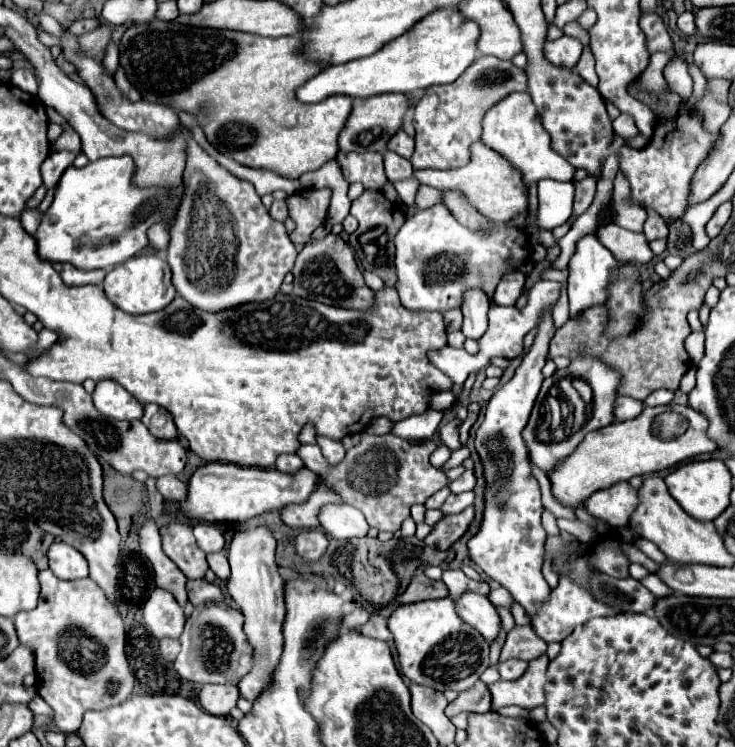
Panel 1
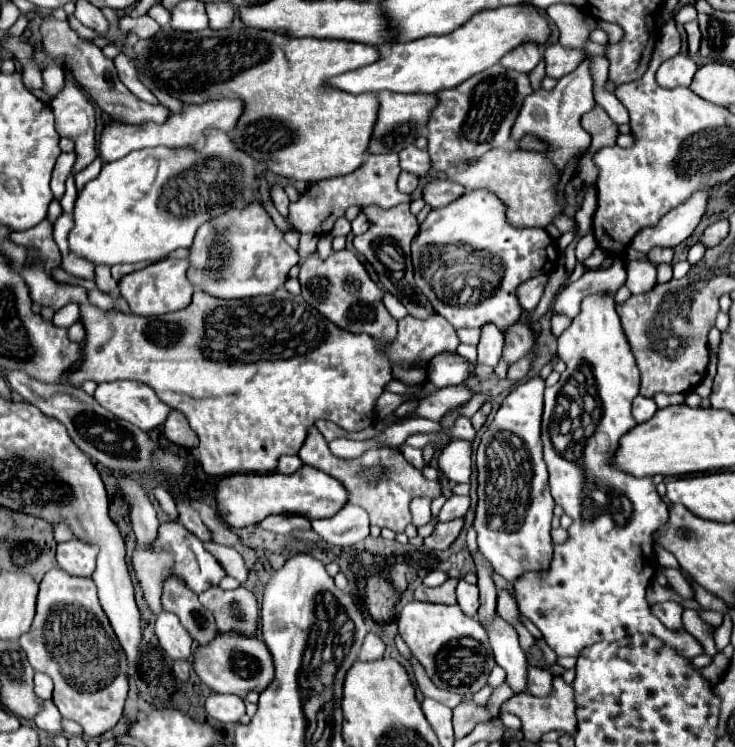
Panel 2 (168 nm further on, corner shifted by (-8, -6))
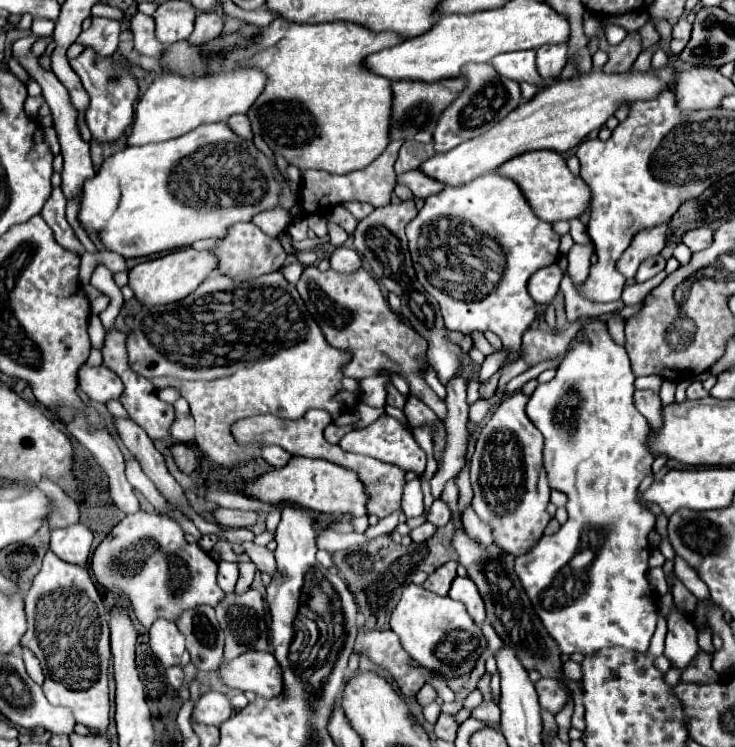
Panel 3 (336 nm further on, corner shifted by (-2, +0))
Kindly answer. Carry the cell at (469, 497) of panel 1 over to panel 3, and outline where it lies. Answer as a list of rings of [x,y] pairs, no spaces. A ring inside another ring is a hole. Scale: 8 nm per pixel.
[[[436,499],[434,505],[432,505],[432,509],[430,509],[430,513],[428,513],[428,521],[432,525],[436,525],[436,527],[446,525],[450,521],[450,509],[448,509],[448,505],[444,501]]]

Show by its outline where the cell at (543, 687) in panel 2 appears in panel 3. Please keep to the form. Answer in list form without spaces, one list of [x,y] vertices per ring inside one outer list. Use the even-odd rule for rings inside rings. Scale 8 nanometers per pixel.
[[[540,679],[536,683],[536,691],[542,709],[548,709],[554,715],[560,713],[568,703],[568,691],[556,679]]]

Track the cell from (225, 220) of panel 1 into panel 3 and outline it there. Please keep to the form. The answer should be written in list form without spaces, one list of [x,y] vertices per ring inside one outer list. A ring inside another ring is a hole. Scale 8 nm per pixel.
[[[236,223],[228,229],[228,235],[222,239],[220,247],[214,249],[218,255],[218,269],[224,275],[230,275],[232,279],[244,281],[244,279],[254,279],[264,273],[278,271],[286,259],[286,251],[282,243],[274,237],[264,235],[254,223]]]

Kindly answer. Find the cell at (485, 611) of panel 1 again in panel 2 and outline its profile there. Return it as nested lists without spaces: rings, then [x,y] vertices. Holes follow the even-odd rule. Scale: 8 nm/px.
[[[500,615],[492,623],[484,623],[488,639],[496,657],[496,663],[506,671],[506,683],[516,691],[526,691],[526,671],[528,659],[518,643],[518,635],[510,623],[504,623]]]

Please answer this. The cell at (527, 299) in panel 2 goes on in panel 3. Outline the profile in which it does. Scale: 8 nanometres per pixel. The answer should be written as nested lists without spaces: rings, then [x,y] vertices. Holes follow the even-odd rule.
[[[552,263],[548,267],[538,269],[530,281],[528,281],[528,291],[532,295],[532,299],[538,305],[546,305],[554,299],[554,295],[560,289],[560,281],[562,281],[562,269],[558,263]]]

